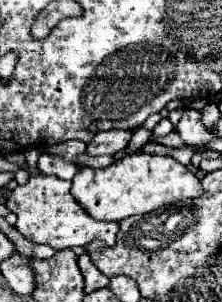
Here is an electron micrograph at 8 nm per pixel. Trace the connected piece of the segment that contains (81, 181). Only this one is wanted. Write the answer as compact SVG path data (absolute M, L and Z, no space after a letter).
M134 153L104 169L78 169L72 179L70 193L98 221L122 221L130 215L144 215L178 199L196 199L200 195L200 179L192 175L174 157Z

